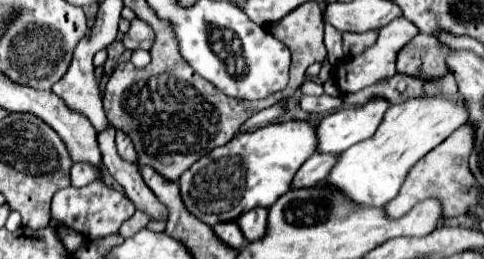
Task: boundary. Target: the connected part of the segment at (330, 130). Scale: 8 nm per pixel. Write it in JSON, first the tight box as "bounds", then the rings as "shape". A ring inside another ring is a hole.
{"bounds":[315,99,389,155],"shape":[[[373,99],[361,107],[343,107],[325,115],[315,127],[317,151],[341,155],[351,145],[369,139],[381,123],[385,109],[389,109],[389,101]]]}

